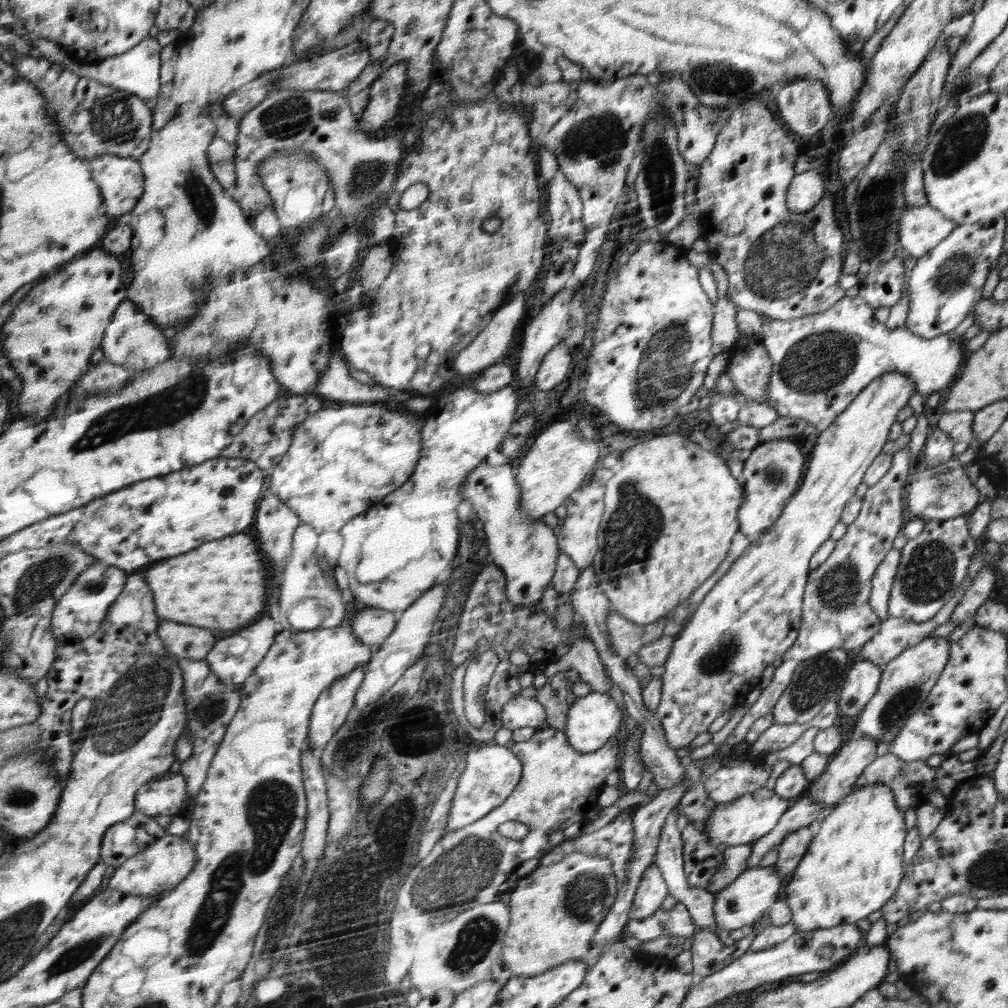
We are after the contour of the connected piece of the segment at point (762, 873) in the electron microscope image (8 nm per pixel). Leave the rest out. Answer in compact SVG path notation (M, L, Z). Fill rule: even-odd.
M774 865L766 868L758 866L744 871L726 889L715 895L714 916L717 930L731 930L740 935L749 929L751 924L760 919L761 914L774 904L776 892L782 886L782 882Z

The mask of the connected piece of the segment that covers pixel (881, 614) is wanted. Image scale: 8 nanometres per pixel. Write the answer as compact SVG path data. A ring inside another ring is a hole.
M890 550L870 581L872 591L870 591L869 605L874 609L878 618L883 621L889 616L888 603L899 562L900 550Z

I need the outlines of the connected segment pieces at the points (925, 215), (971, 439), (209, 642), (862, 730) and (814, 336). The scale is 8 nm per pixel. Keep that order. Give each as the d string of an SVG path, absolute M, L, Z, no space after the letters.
M928 204L905 205L899 218L899 244L906 254L918 259L940 245L957 225Z
M954 411L953 413L942 413L938 421L938 428L947 432L950 435L950 438L954 442L966 442L969 446L972 446L975 449L984 448L984 444L988 442L982 442L973 436L973 418L974 415L971 411Z
M172 620L162 621L160 635L169 656L190 658L192 662L207 661L219 642L210 628L176 624Z
M928 636L918 644L903 650L882 672L876 694L856 718L852 725L852 738L870 737L877 742L878 756L884 756L894 740L898 738L909 718L920 710L921 704L937 684L938 677L945 671L952 653L952 642L947 637Z
M860 295L854 298L844 296L840 301L836 302L832 308L829 308L824 312L819 312L818 314L811 314L810 316L792 320L771 318L768 322L764 322L760 337L762 342L765 344L766 350L769 351L770 357L773 361L773 374L769 380L769 385L766 387L766 404L775 408L780 418L784 418L785 416L803 418L804 420L807 420L809 424L814 425L818 432L828 429L829 426L832 425L833 422L849 408L850 404L856 400L857 396L861 393L861 390L865 389L866 385L872 384L874 380L877 380L884 373L899 372L909 376L917 384L917 392L926 396L930 393L944 390L944 388L950 388L957 380L956 374L961 372L960 368L963 367L962 358L964 358L964 356L962 356L962 348L960 347L956 337L942 335L940 337L927 339L915 335L913 331L908 330L904 326L890 329L889 327L884 326L882 322L876 322L876 320L874 320L874 310L868 306L868 303Z

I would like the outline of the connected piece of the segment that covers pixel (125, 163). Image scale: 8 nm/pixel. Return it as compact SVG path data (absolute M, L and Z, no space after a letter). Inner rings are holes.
M103 154L90 158L90 162L94 164L94 179L101 184L104 191L103 208L106 215L116 221L128 219L124 216L130 216L146 190L145 166L139 160L122 158L118 154Z

